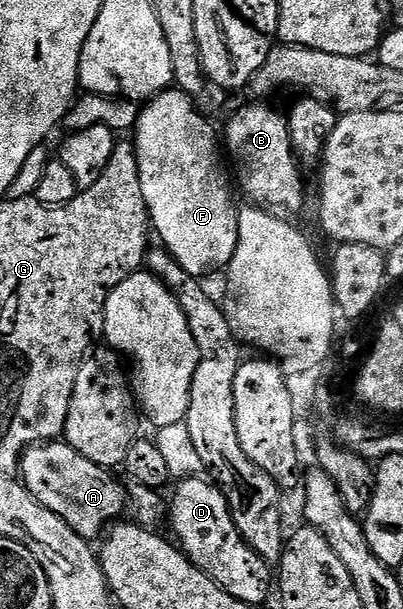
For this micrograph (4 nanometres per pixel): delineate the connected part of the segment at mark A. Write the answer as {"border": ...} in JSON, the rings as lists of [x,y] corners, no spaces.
{"border":[[[66,442],[32,444],[24,452],[18,471],[23,472],[21,483],[31,491],[35,501],[42,508],[48,508],[60,516],[78,536],[88,542],[94,541],[99,531],[102,533],[108,525],[118,521],[122,517],[119,515],[125,512],[129,504],[126,491],[122,486],[120,488],[108,469],[89,462],[89,458],[73,450],[73,446]]]}

